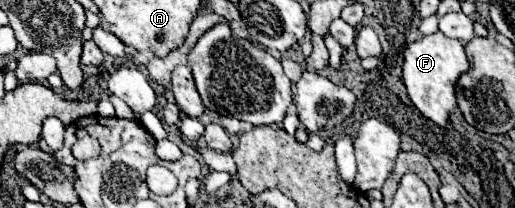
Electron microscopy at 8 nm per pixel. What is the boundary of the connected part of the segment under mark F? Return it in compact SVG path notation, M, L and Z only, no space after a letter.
M440 32L424 36L422 40L416 40L406 46L402 68L404 68L404 82L408 88L408 96L414 102L414 106L434 124L444 128L448 124L450 110L456 108L454 86L460 74L464 74L470 68L464 46L458 40L450 40Z

